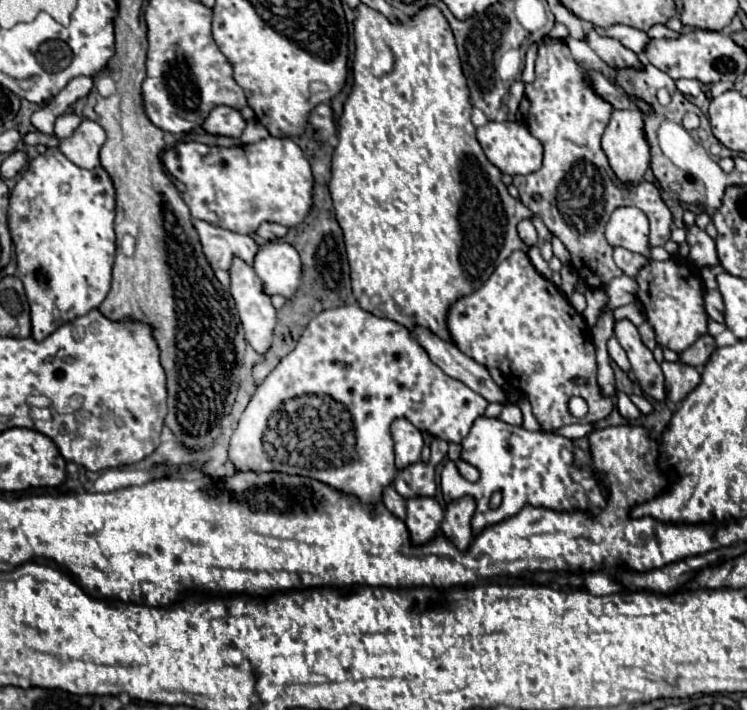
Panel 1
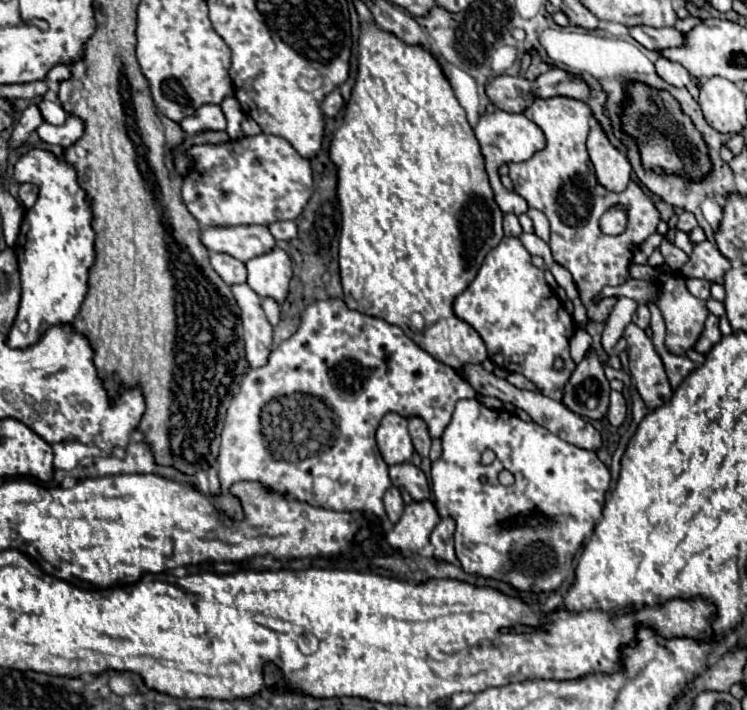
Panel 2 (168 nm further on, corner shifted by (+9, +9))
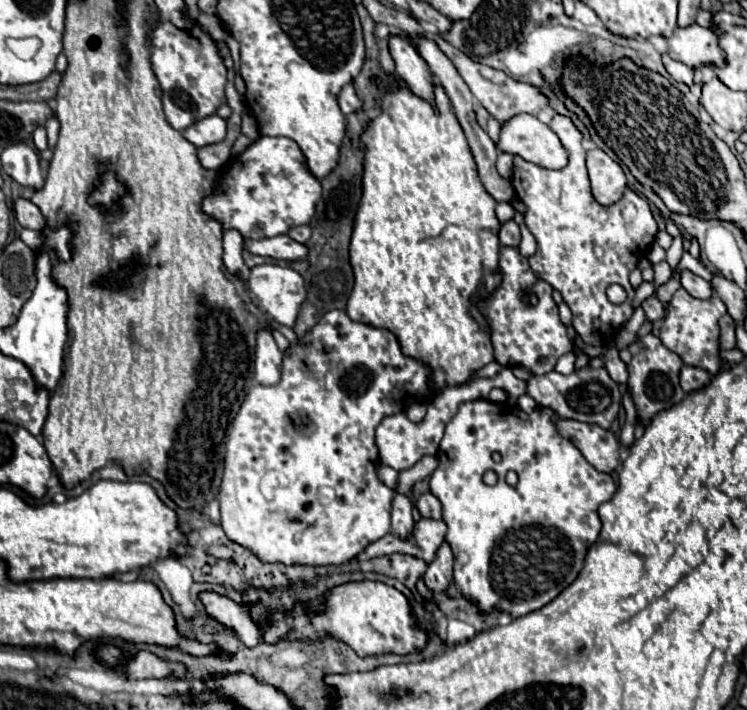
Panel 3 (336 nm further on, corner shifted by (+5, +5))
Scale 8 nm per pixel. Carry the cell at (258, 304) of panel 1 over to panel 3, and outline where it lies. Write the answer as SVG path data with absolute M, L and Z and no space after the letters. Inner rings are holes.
M258 331L256 345L256 381L260 385L276 385L282 375L282 351L268 331Z

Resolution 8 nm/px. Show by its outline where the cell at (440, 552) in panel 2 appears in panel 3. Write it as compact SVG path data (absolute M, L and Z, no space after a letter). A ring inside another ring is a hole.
M444 543L438 549L436 559L428 565L428 569L424 573L424 583L432 593L436 593L436 595L446 593L448 585L452 583L452 563L454 563L454 557L450 553L450 547Z

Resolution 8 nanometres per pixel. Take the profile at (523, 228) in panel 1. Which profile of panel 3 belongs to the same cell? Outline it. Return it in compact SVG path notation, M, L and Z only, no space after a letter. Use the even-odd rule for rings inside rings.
M514 221L502 223L498 239L500 239L502 247L518 247L518 243L520 243L520 227Z

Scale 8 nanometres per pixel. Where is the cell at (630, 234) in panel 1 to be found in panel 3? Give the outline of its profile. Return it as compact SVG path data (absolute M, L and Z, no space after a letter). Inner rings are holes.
M680 287L668 303L668 315L660 323L660 331L662 331L660 339L670 351L678 353L686 365L700 367L710 375L716 375L722 369L730 367L730 363L720 357L720 341L718 341L720 339L718 319L724 313L726 313L726 305L718 295L712 295L710 299L696 299Z

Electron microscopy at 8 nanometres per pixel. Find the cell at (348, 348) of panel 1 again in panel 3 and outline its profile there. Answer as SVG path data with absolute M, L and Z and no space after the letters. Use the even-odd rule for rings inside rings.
M334 309L328 311L316 327L300 339L298 345L290 345L290 349L284 353L284 369L282 369L282 379L274 387L264 387L264 385L254 385L242 403L238 415L234 417L232 431L230 431L230 441L226 443L226 459L224 459L224 477L222 477L222 487L218 495L220 503L220 513L222 513L222 529L232 539L234 543L246 547L252 551L260 561L264 563L284 563L284 565L340 565L356 557L368 543L378 541L386 533L390 533L390 509L392 509L392 499L396 495L394 489L388 489L376 475L376 463L378 463L378 449L374 443L374 431L380 425L380 421L388 415L400 413L408 409L412 403L428 403L432 399L430 391L430 369L416 361L406 357L400 351L400 345L396 337L388 329L376 329L366 323L356 323L352 321L344 311Z

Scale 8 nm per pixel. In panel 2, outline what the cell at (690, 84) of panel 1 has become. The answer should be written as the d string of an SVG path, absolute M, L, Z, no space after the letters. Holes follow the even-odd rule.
M660 56L660 59L656 61L656 73L670 85L676 85L676 87L686 87L690 83L690 73L678 65L678 63L672 63L672 61L666 61L664 57Z

